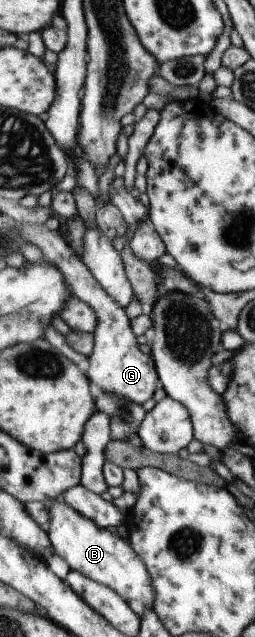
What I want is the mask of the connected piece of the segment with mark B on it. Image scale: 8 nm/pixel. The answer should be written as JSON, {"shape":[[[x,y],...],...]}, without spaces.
{"shape":[[[63,499],[52,504],[51,526],[48,530],[51,544],[59,556],[63,556],[73,571],[81,572],[97,582],[116,590],[127,602],[138,600],[145,608],[155,608],[155,588],[146,563],[133,550],[130,541],[120,538],[100,526],[84,514],[71,508]]]}

